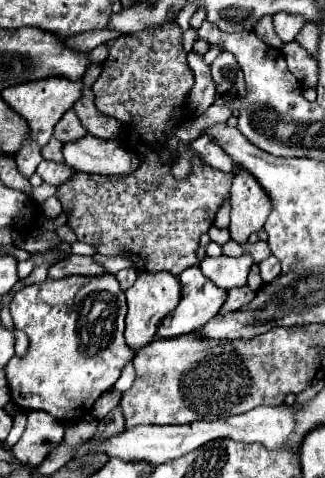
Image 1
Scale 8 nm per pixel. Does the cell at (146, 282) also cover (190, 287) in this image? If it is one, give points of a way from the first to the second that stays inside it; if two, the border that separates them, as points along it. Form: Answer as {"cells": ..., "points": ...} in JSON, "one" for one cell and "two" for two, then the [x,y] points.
{"cells":"two","points":[[157,337],[157,329],[161,321],[171,311],[175,310],[175,307],[179,305],[181,300],[181,284],[178,276]]}

